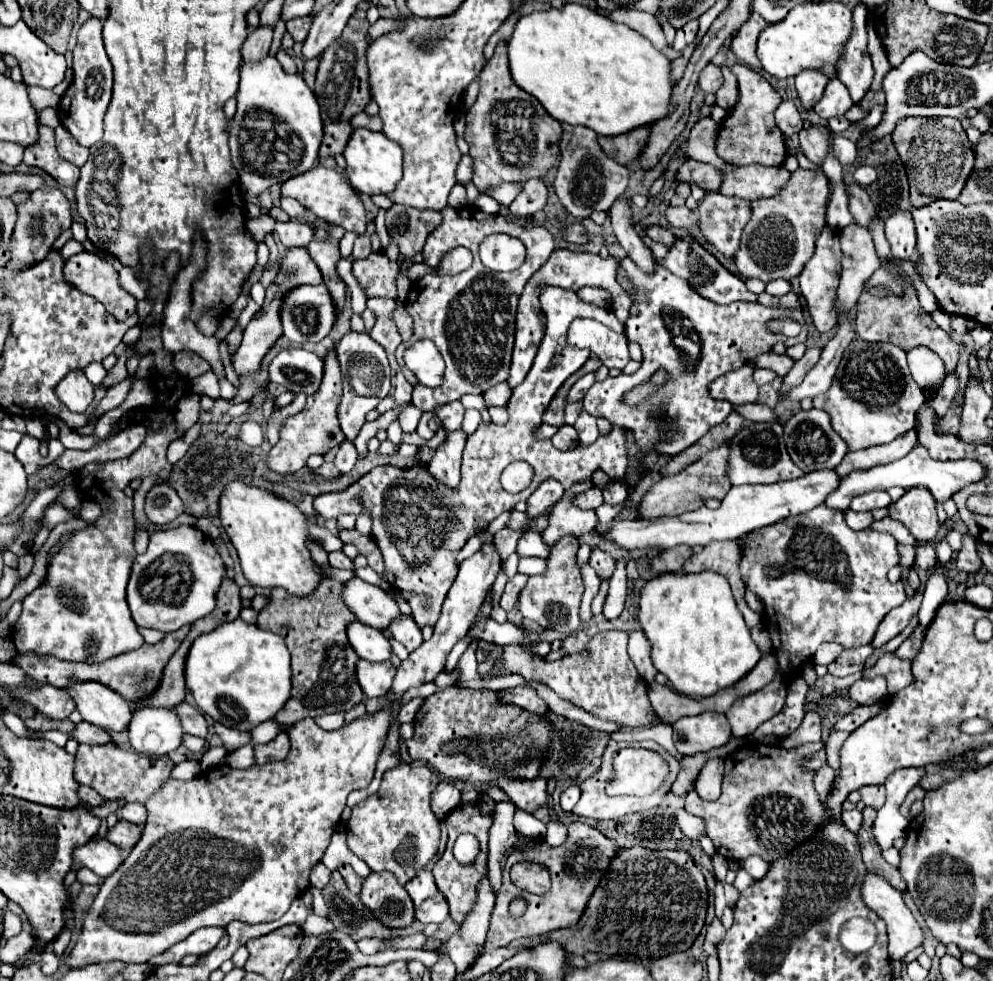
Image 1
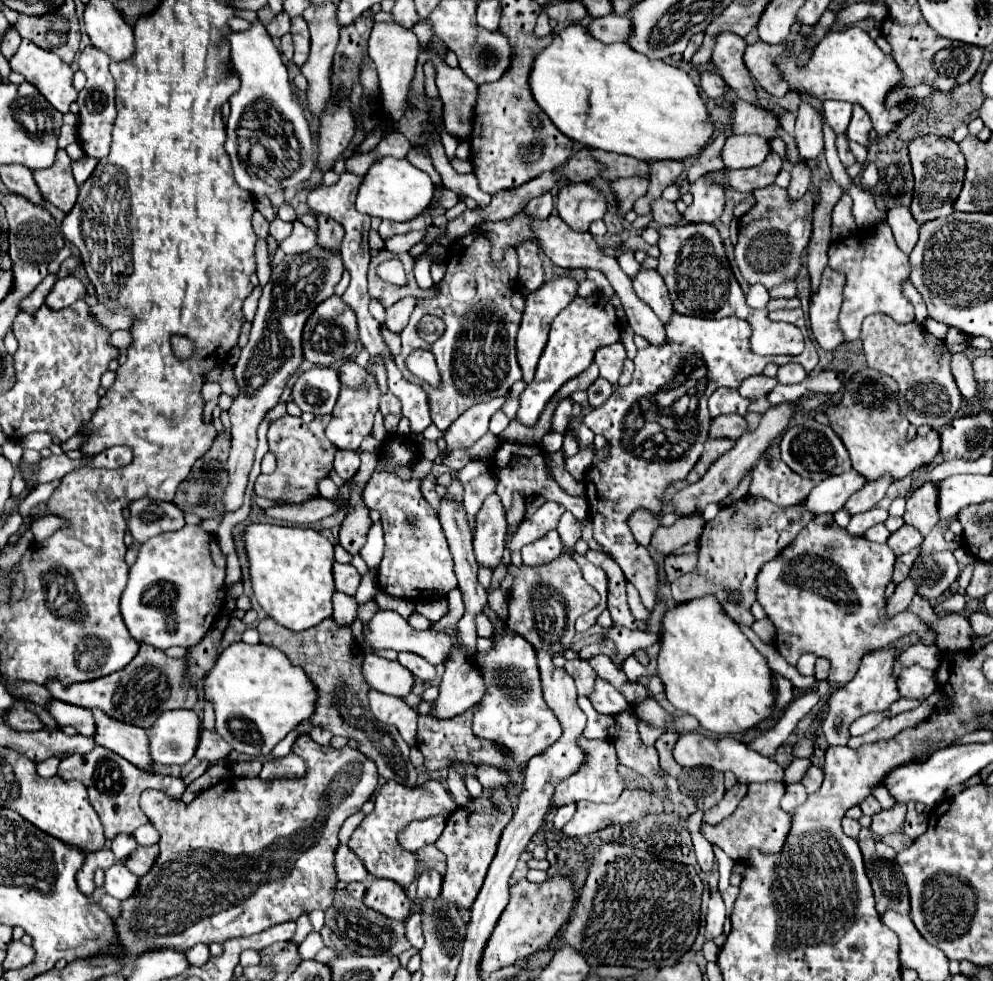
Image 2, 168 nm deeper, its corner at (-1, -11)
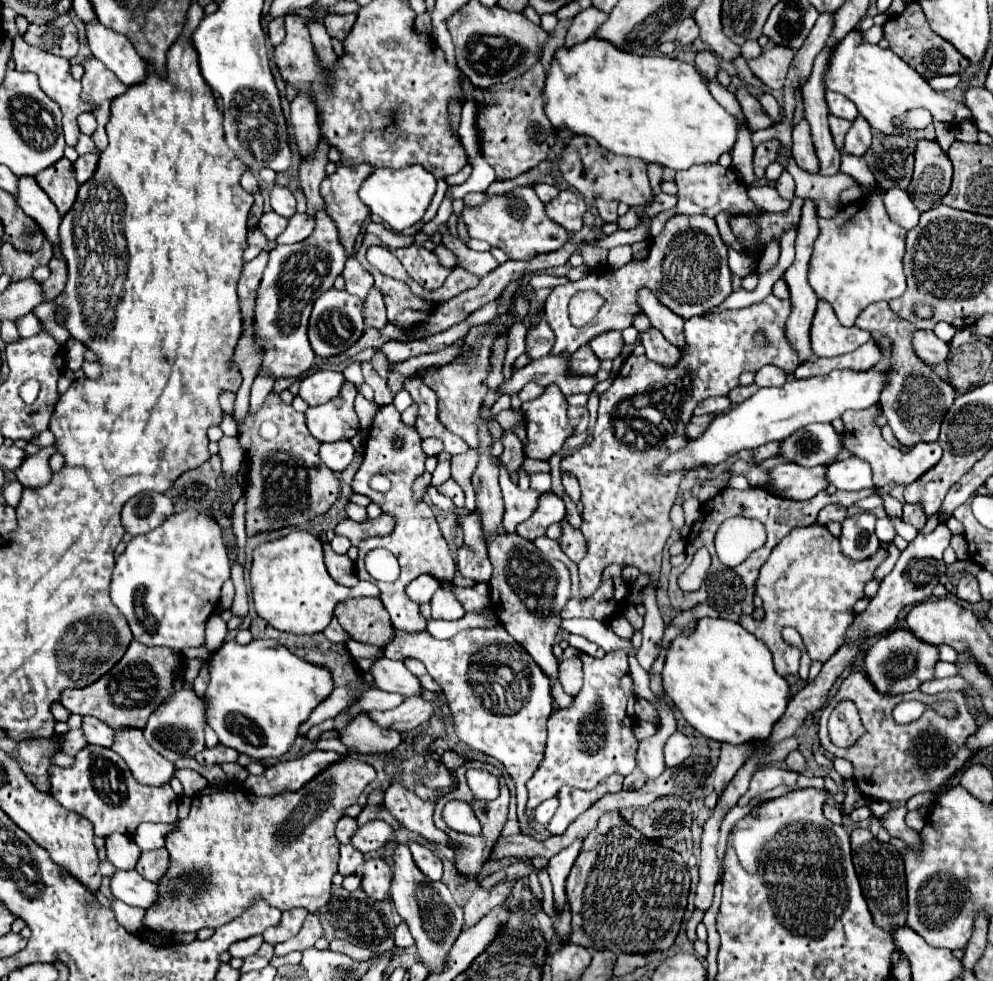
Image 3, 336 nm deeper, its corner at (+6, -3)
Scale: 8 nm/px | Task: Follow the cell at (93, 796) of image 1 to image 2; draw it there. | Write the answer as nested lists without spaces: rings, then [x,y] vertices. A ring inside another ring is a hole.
[[[118,835],[110,845],[110,849],[112,849],[112,853],[116,855],[118,861],[128,859],[128,855],[132,855],[136,851],[136,847],[138,847],[138,843],[132,835]]]

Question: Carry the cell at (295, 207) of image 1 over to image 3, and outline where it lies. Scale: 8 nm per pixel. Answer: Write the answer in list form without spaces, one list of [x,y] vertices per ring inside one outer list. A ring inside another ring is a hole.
[[[275,185],[271,189],[271,207],[275,213],[283,217],[291,217],[295,213],[295,197],[289,187],[279,187]]]

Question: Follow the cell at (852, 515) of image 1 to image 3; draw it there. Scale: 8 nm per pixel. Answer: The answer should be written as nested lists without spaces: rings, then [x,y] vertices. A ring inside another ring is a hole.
[[[877,519],[875,533],[877,533],[877,537],[879,537],[881,543],[891,543],[893,537],[895,537],[895,529],[893,529],[893,525],[887,519]]]

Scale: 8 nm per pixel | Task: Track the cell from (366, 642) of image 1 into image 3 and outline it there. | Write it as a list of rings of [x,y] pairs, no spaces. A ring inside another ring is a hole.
[[[387,657],[377,659],[369,673],[373,675],[375,687],[379,687],[381,691],[393,691],[405,697],[413,697],[413,695],[421,695],[421,683],[417,681],[417,677],[403,665],[403,661],[393,661]]]

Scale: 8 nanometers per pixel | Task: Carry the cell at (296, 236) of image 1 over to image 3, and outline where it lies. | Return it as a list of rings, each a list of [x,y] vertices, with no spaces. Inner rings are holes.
[[[295,213],[293,217],[289,217],[289,225],[277,237],[277,243],[281,243],[281,245],[299,243],[313,233],[313,227],[315,227],[315,219],[311,219],[307,213]]]

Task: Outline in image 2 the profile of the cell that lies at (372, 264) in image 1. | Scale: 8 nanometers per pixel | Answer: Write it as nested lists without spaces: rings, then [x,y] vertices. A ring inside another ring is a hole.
[[[382,249],[376,257],[372,257],[370,261],[370,269],[368,269],[368,289],[370,289],[370,295],[376,297],[386,309],[392,307],[394,303],[398,303],[400,299],[404,297],[418,297],[418,299],[424,299],[424,297],[432,297],[432,293],[436,293],[436,285],[422,291],[416,281],[414,281],[414,273],[412,273],[412,267],[414,267],[414,257],[410,253],[392,253],[388,249]],[[394,257],[400,257],[400,261],[404,263],[404,269],[406,269],[406,277],[408,277],[408,285],[406,287],[396,287],[396,285],[390,285],[386,281],[382,281],[378,275],[376,275],[376,265],[386,261],[386,259],[394,259]]]

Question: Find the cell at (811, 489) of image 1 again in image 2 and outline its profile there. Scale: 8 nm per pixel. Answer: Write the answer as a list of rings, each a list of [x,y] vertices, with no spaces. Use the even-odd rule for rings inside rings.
[[[854,469],[844,471],[836,477],[828,477],[820,485],[816,485],[810,491],[806,503],[802,503],[802,505],[818,515],[836,513],[852,493],[856,493],[864,487],[864,483],[866,483],[866,479],[860,473],[856,473]]]

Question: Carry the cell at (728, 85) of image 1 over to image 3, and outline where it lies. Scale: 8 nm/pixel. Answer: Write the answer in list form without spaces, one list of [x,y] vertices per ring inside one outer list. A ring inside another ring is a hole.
[[[781,143],[779,145],[779,155],[787,157],[787,171],[793,175],[797,191],[797,197],[803,199],[813,199],[817,203],[817,213],[821,219],[831,219],[833,215],[837,215],[841,203],[839,203],[839,193],[843,189],[849,187],[859,187],[863,191],[863,195],[883,195],[885,191],[875,183],[875,185],[863,185],[859,181],[855,181],[851,175],[847,173],[837,173],[833,177],[823,177],[817,173],[809,173],[809,171],[801,171],[801,167],[793,161],[791,155],[787,155],[787,147]]]

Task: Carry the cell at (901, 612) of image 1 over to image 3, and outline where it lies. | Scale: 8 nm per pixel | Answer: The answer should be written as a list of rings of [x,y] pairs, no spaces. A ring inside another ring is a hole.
[[[863,669],[851,671],[841,681],[841,685],[837,687],[829,705],[823,709],[819,725],[821,725],[819,735],[821,735],[823,749],[835,757],[849,759],[855,765],[857,787],[861,789],[863,795],[873,797],[877,801],[905,801],[917,793],[935,791],[939,785],[943,785],[947,781],[947,777],[953,771],[963,769],[963,765],[967,765],[967,761],[975,755],[975,753],[969,753],[969,749],[965,749],[965,737],[969,737],[969,733],[977,731],[977,721],[969,713],[967,699],[959,691],[945,691],[939,695],[925,695],[921,691],[901,693],[901,695],[879,693]],[[841,699],[851,699],[857,705],[861,723],[867,729],[867,735],[863,735],[855,745],[851,745],[847,749],[841,749],[841,747],[835,747],[833,743],[829,743],[829,737],[825,731],[827,717]],[[909,699],[923,701],[925,705],[933,705],[939,701],[951,701],[957,707],[957,715],[943,717],[933,707],[927,707],[925,713],[921,715],[921,719],[915,719],[907,725],[899,725],[893,719],[893,709],[897,703],[909,701]]]

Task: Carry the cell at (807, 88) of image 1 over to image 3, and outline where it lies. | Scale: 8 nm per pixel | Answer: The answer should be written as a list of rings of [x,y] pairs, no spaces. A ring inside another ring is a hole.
[[[801,119],[797,125],[793,125],[793,159],[797,161],[797,165],[801,169],[817,173],[815,147],[813,147],[809,123],[805,119]]]

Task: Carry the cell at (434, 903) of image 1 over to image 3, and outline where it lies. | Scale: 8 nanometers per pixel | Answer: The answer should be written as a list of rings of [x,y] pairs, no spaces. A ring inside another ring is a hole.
[[[405,923],[397,925],[397,929],[395,929],[395,945],[397,947],[411,947],[413,945],[413,937],[411,937],[409,927]]]

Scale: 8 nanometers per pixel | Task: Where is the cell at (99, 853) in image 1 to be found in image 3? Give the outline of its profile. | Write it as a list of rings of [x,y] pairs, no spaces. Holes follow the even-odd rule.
[[[115,869],[109,881],[109,887],[117,899],[141,909],[149,907],[157,899],[157,885],[151,881],[145,881],[135,869],[129,869],[129,871]]]

